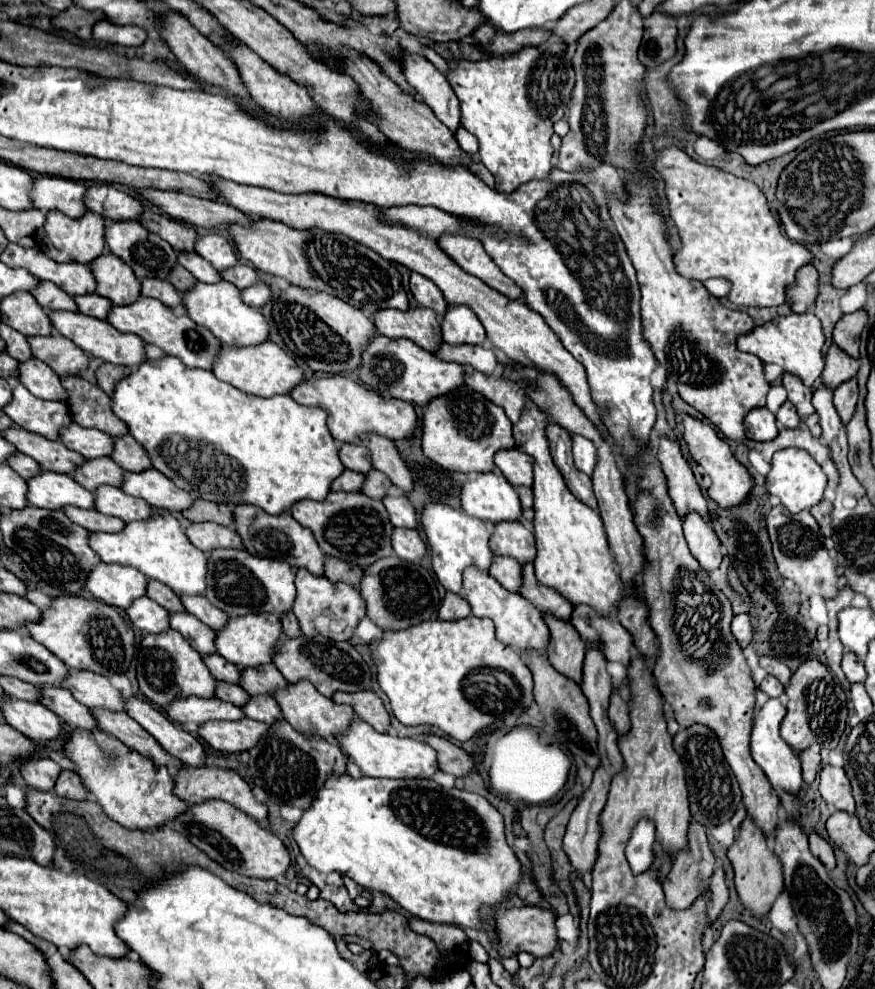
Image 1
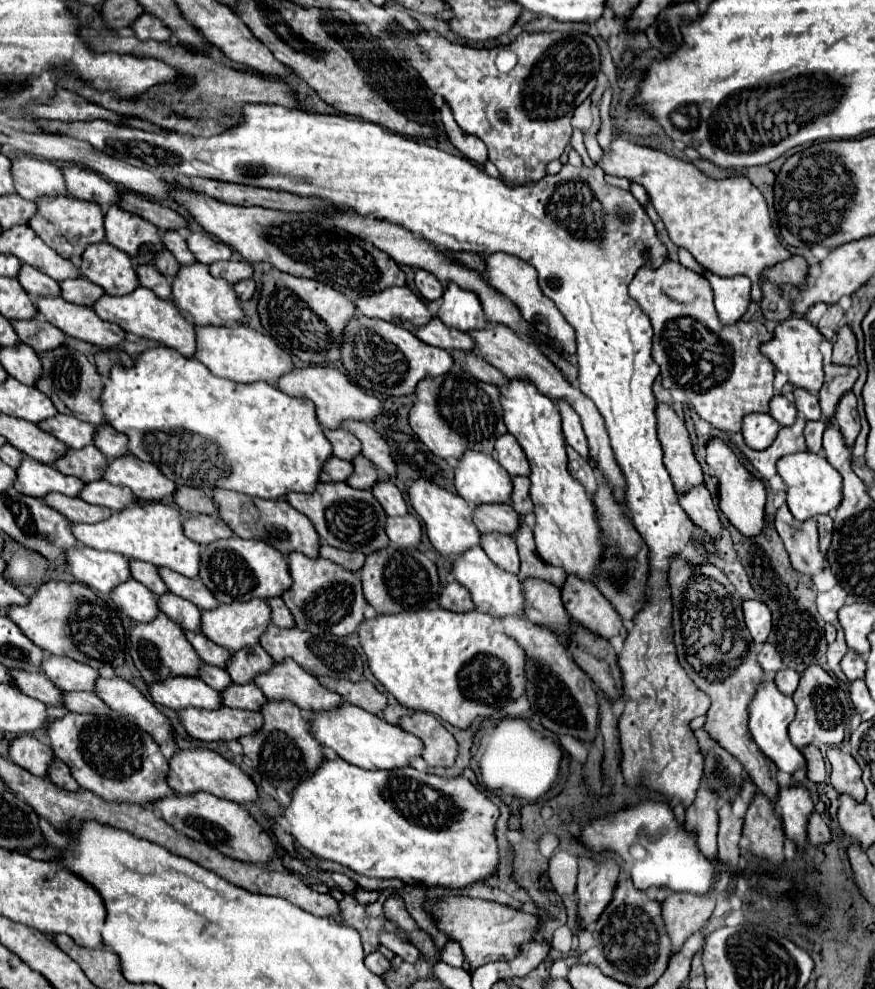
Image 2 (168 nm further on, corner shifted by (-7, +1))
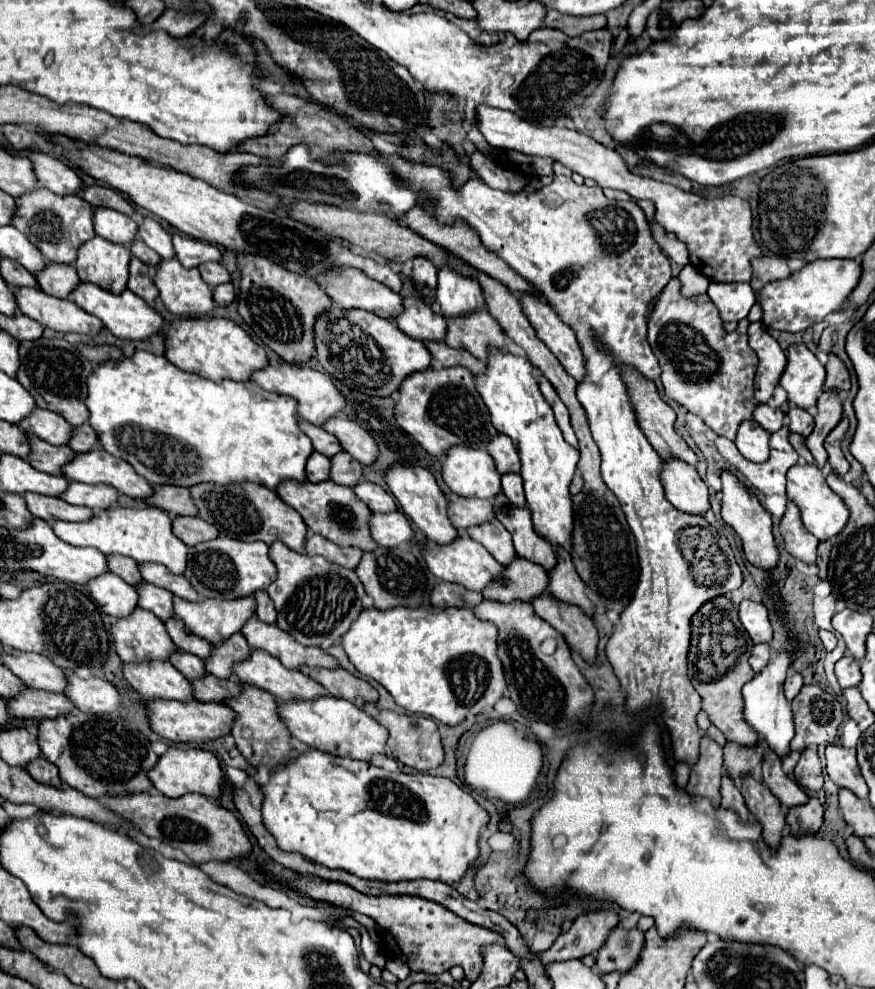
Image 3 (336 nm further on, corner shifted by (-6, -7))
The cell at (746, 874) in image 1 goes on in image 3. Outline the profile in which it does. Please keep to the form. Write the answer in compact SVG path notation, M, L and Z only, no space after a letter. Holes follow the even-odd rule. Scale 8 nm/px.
M750 773L742 777L740 791L746 799L746 805L750 813L762 823L764 841L770 843L770 847L778 847L782 839L782 831L786 827L786 815L782 811L780 801L766 789L766 785L758 779L754 779Z

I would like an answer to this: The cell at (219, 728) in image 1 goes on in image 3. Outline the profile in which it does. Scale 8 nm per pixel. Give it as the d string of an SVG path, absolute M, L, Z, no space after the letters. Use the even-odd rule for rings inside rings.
M142 701L148 711L148 723L152 731L156 731L160 737L170 741L210 741L224 737L232 731L234 713L226 705L214 705L214 703L202 703L202 701Z

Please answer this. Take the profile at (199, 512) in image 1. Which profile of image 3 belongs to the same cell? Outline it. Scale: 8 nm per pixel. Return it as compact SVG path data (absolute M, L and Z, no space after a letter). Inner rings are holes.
M154 485L154 493L144 499L152 507L160 507L174 515L198 515L188 489L176 485Z

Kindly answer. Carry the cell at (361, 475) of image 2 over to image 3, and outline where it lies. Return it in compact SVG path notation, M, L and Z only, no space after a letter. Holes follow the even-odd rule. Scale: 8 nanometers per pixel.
M336 453L330 457L330 479L338 485L354 487L362 479L362 465L348 453Z

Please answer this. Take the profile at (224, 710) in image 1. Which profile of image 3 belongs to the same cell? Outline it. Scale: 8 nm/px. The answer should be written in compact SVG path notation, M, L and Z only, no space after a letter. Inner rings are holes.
M148 661L148 663L124 663L122 665L124 679L132 685L132 689L144 699L176 699L190 701L192 685L172 663L166 661Z

